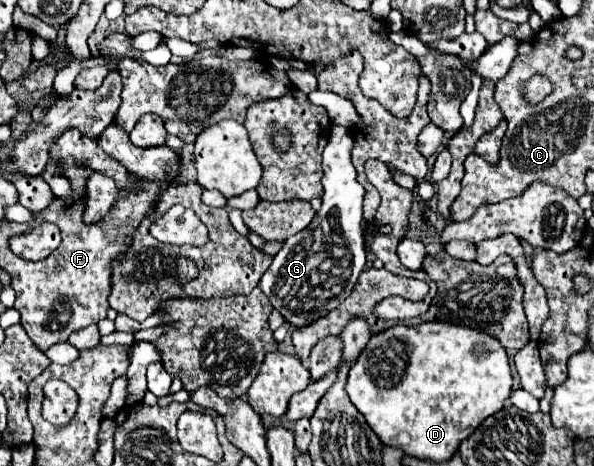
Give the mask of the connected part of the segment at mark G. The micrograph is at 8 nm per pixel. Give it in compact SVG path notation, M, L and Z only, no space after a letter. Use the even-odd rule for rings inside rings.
M333 126L329 142L323 150L323 204L315 214L315 220L289 240L275 254L273 264L263 274L259 288L269 296L275 310L279 310L295 328L313 324L317 318L327 316L345 296L353 290L359 274L365 268L365 244L363 244L363 186L357 182L357 172L351 164L353 140L345 126ZM333 260L335 288L323 288L331 272L323 272L323 264Z

